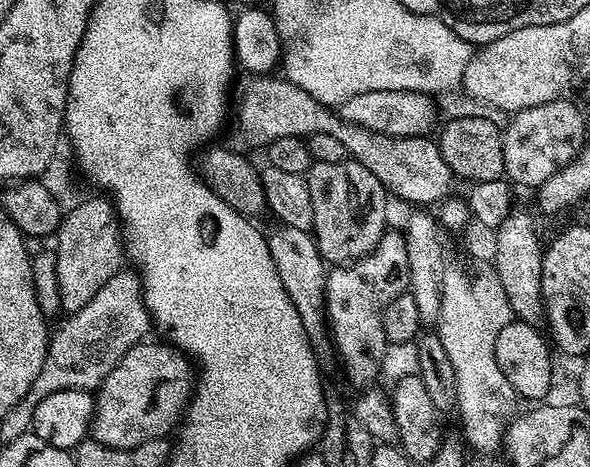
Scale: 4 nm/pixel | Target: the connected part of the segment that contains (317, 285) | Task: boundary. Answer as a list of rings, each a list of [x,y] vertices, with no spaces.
[[[284,225],[274,226],[273,232],[268,232],[269,247],[275,252],[273,260],[277,270],[277,279],[283,281],[283,289],[287,289],[287,295],[291,297],[291,303],[299,313],[303,321],[305,331],[314,344],[320,345],[327,339],[327,320],[325,318],[325,277],[327,274],[327,264],[325,258],[319,253],[317,241],[309,231],[300,231],[294,227]]]

